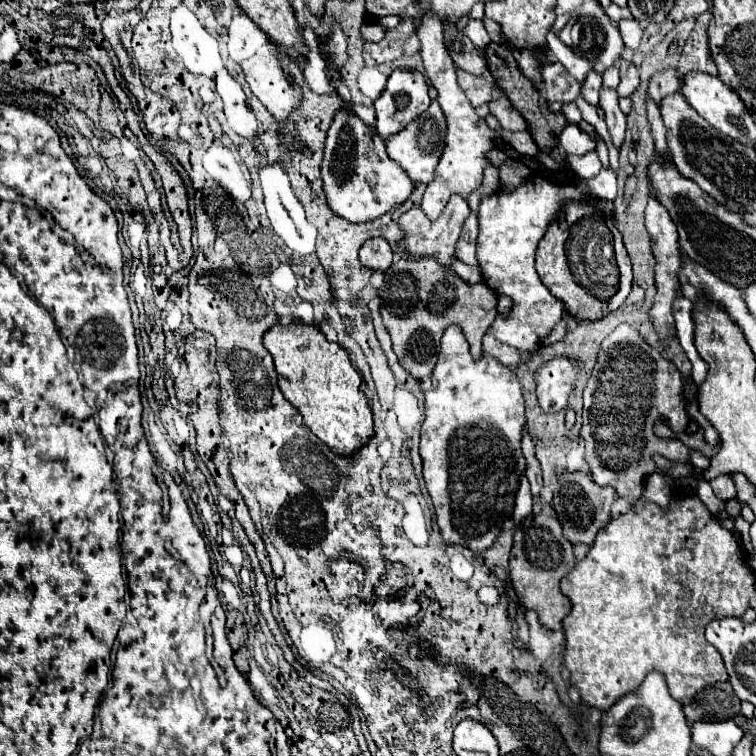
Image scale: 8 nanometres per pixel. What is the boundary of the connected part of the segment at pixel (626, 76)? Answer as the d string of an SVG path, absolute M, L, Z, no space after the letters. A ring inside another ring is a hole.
M621 60L619 70L621 70L621 82L619 82L619 86L617 86L617 92L619 92L621 96L631 96L633 90L639 86L639 70L637 70L637 66L635 66L633 62L629 62L629 60Z

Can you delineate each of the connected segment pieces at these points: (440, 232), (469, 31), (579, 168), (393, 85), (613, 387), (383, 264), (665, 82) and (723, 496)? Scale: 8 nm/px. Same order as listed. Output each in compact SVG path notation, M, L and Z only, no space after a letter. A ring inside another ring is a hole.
M453 196L453 198L449 200L449 204L445 206L445 212L441 214L441 218L437 218L435 222L427 220L427 216L425 216L419 208L407 210L407 212L401 214L399 220L397 220L397 224L401 226L401 232L403 232L403 240L401 240L401 242L405 244L403 254L411 256L413 260L433 256L433 258L437 260L437 264L445 266L447 270L453 270L453 262L457 260L455 246L457 246L457 240L459 240L463 222L467 220L469 212L471 212L471 210L469 210L467 202L465 202L461 196Z
M469 20L467 28L465 28L465 34L469 36L469 40L479 48L483 50L487 44L489 44L489 36L487 36L487 30L483 26L483 20Z
M591 150L589 154L583 154L583 156L573 156L573 154L565 154L563 152L563 158L569 164L569 168L575 174L579 174L581 178L593 178L603 168L601 166L601 160L599 160L599 156L597 156L595 150Z
M395 70L389 76L383 94L373 104L375 116L377 116L377 122L375 122L377 134L383 140L391 138L393 134L401 132L409 122L413 122L413 118L423 114L429 108L429 104L431 104L431 100L429 100L429 94L427 94L427 82L425 82L423 74L413 72L413 70Z
M621 324L601 344L597 364L583 390L581 438L585 442L585 460L593 482L599 486L613 486L619 498L635 504L637 500L643 500L645 478L655 472L663 474L653 462L655 454L661 454L669 462L691 464L689 448L681 440L653 434L657 420L665 422L673 432L685 430L689 416L685 410L681 374L651 348L633 326ZM601 420L611 424L605 426ZM649 420L653 424L649 424Z
M371 238L369 242L365 242L365 246L361 246L359 260L369 270L385 272L393 262L393 250L383 238Z
M667 70L667 72L659 72L651 78L649 82L649 96L655 100L655 104L659 106L661 100L669 94L675 94L679 92L679 78L677 78L677 72L675 70Z
M725 474L725 476L719 476L719 478L715 478L715 480L711 480L709 482L711 484L711 488L713 488L713 492L715 492L715 496L719 498L719 500L731 500L733 496L735 496L735 486L733 486L733 480Z

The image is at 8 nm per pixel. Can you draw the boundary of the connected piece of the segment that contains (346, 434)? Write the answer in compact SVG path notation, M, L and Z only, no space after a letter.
M277 322L263 334L263 346L271 352L279 374L283 396L301 412L305 426L337 454L351 454L373 434L373 420L367 396L361 392L361 376L349 362L347 352L325 338L311 324Z

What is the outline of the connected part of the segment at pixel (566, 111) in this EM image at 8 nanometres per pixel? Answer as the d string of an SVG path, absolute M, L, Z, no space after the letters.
M574 102L564 104L561 108L561 114L565 116L567 126L569 126L569 124L573 126L573 124L579 124L579 122L581 122L581 112L579 112L579 108Z

